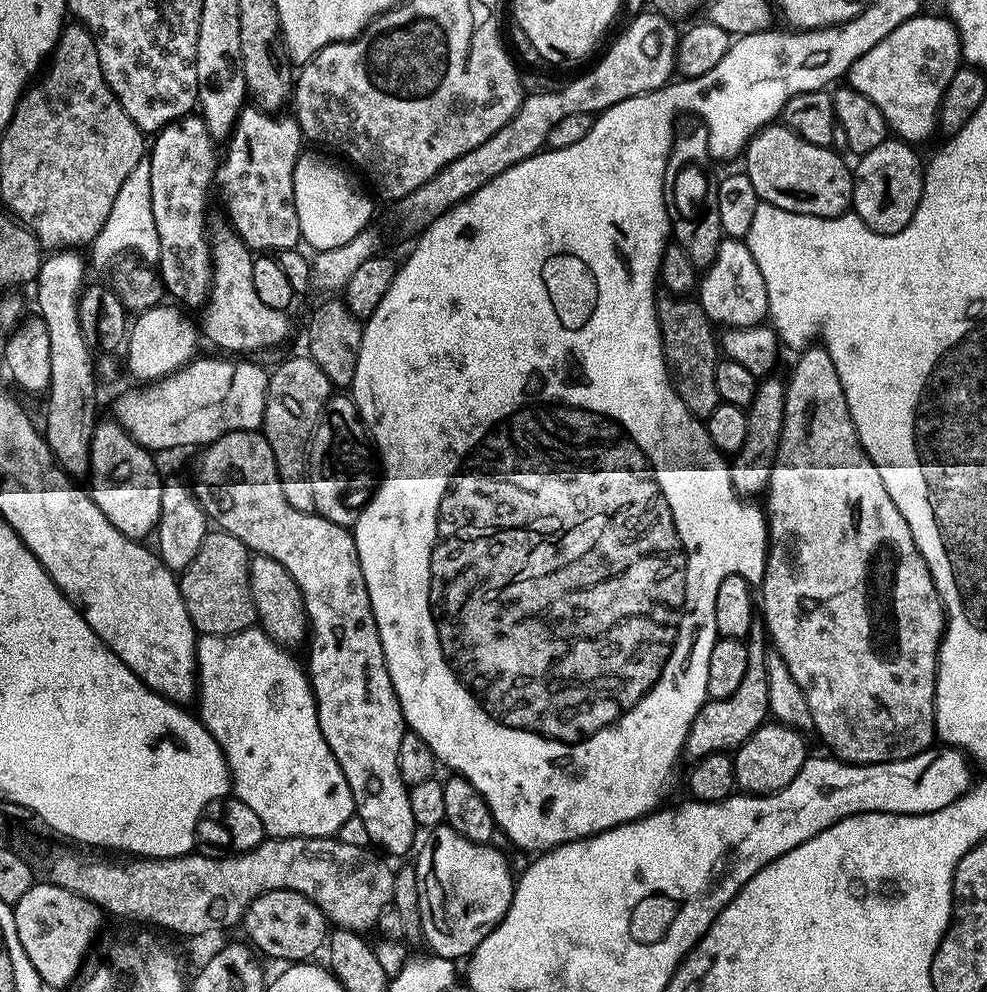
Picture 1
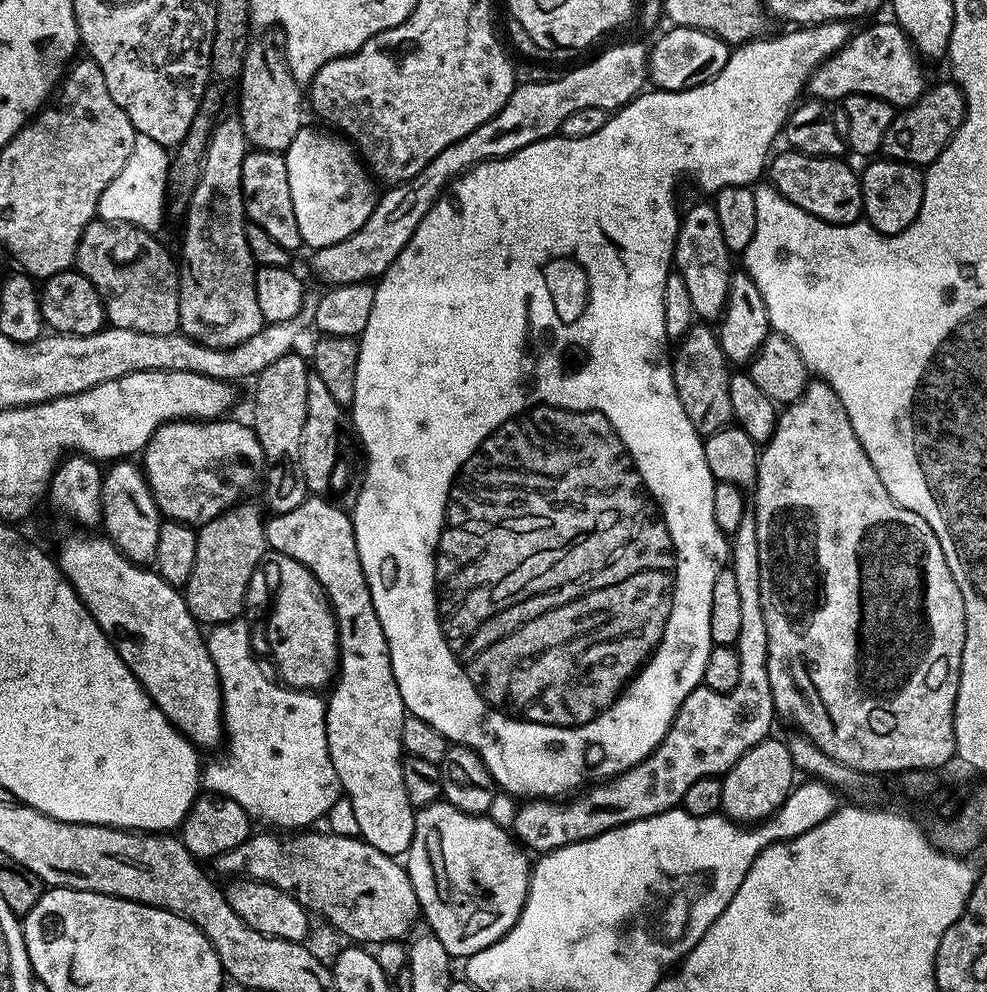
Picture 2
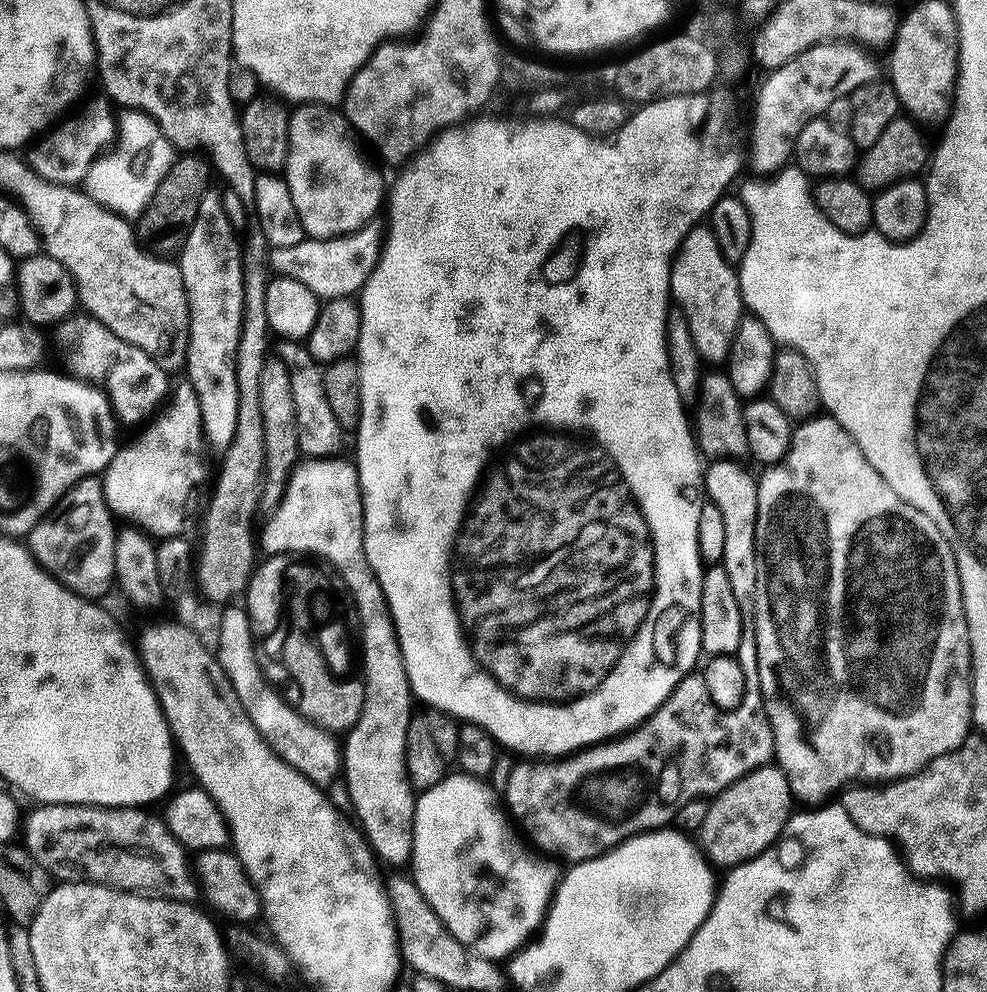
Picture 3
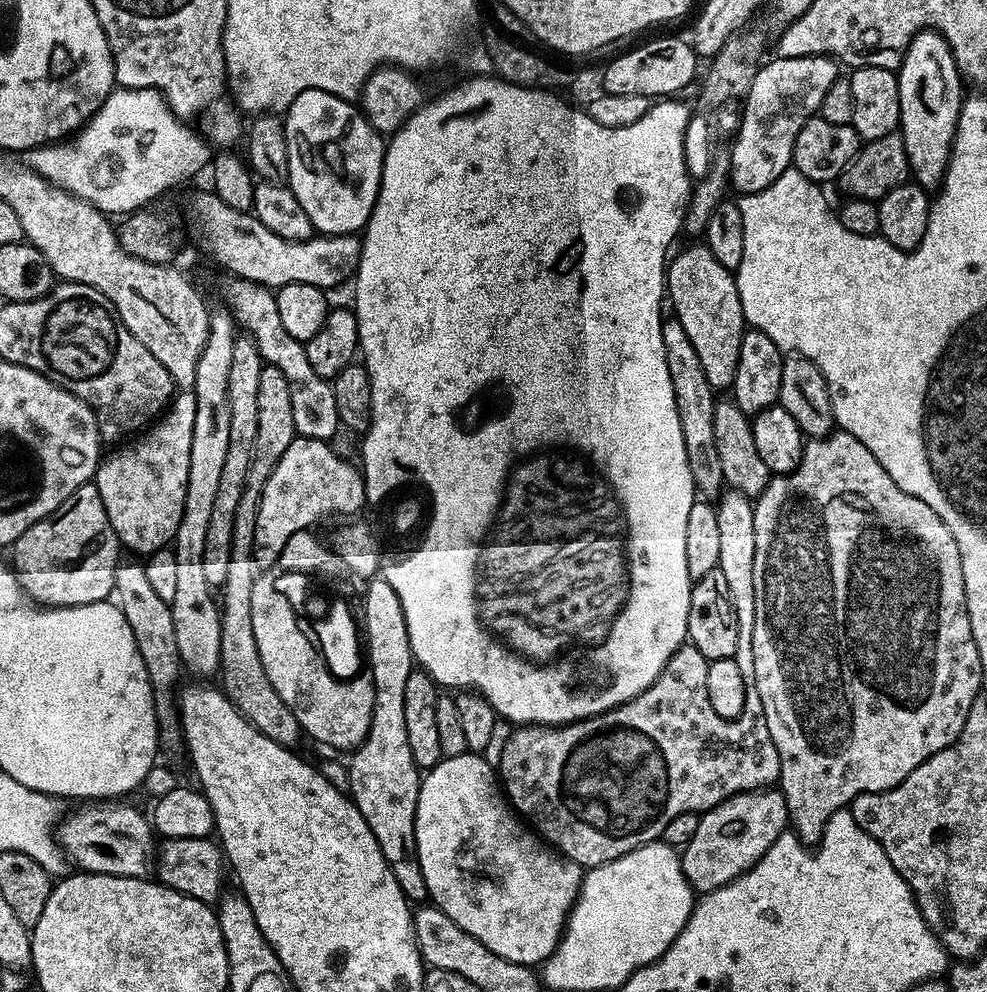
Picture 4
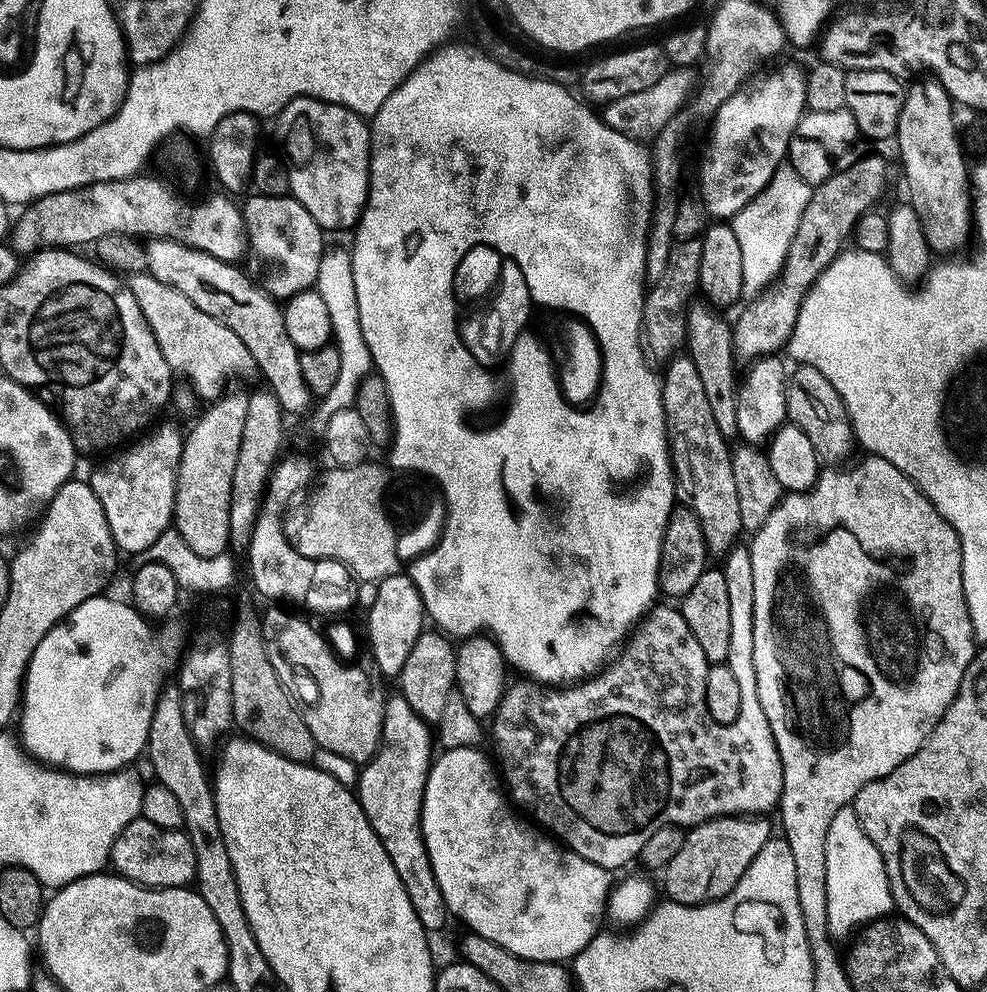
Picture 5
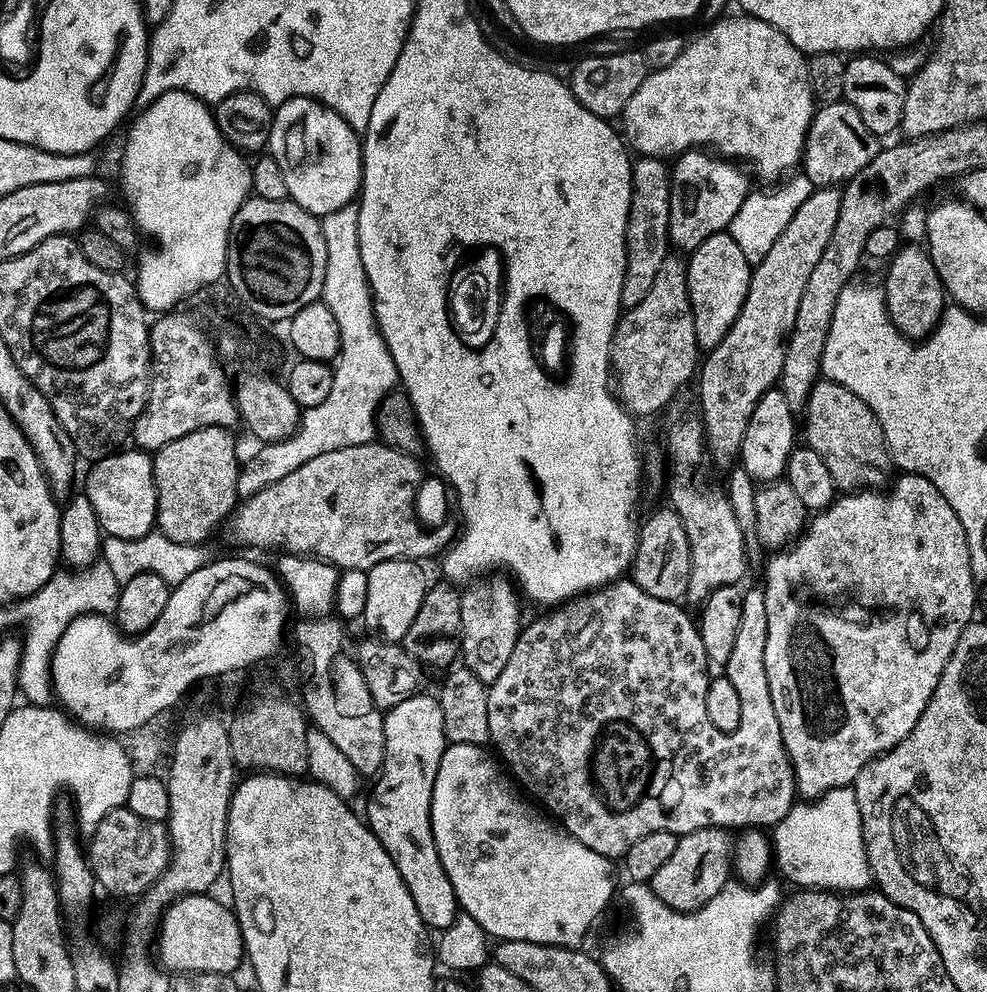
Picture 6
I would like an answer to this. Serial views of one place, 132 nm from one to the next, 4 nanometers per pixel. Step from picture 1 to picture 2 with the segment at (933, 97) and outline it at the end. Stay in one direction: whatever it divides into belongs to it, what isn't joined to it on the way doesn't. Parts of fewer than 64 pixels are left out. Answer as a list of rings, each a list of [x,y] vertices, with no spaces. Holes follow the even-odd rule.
[[[872,24],[865,32],[860,32],[857,36],[855,33],[834,55],[817,66],[808,79],[806,92],[809,97],[821,102],[840,102],[846,96],[866,94],[882,98],[887,104],[903,110],[915,103],[926,91],[920,64],[922,65],[921,57],[899,24]]]

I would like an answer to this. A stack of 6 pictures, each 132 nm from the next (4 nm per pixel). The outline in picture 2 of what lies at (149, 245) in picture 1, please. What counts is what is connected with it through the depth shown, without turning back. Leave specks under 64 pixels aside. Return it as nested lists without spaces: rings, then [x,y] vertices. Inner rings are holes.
[[[137,135],[134,150],[130,150],[130,158],[126,158],[126,166],[122,166],[122,174],[118,174],[118,178],[114,178],[114,182],[110,182],[110,186],[106,186],[106,190],[102,190],[102,194],[98,198],[97,217],[109,222],[132,224],[144,232],[159,233],[160,222],[164,214],[164,196],[166,200],[168,192],[169,163],[170,152],[165,145],[154,142],[154,138]]]

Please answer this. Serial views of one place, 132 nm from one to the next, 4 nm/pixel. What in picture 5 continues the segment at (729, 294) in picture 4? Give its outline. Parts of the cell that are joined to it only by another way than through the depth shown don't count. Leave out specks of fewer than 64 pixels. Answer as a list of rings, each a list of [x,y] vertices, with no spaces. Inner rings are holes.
[[[693,303],[688,311],[685,343],[687,353],[694,362],[694,366],[697,367],[698,376],[705,388],[706,399],[709,400],[710,410],[713,411],[714,422],[717,423],[724,440],[732,442],[738,438],[736,398],[738,372],[736,376],[732,327],[729,321],[722,320],[718,315],[720,314],[707,303]]]

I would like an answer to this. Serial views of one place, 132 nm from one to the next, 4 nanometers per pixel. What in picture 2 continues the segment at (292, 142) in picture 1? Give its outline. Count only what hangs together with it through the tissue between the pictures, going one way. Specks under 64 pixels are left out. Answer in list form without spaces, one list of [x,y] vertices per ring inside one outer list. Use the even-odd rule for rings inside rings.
[[[259,150],[249,151],[248,157],[242,162],[242,194],[244,195],[244,210],[247,219],[251,223],[256,224],[261,227],[262,230],[268,235],[268,240],[271,243],[276,243],[278,247],[282,248],[280,250],[288,250],[284,248],[296,248],[301,247],[302,241],[300,239],[300,231],[298,230],[298,218],[294,218],[294,198],[290,198],[290,178],[286,174],[286,162],[284,161],[283,155],[279,152],[262,152]]]

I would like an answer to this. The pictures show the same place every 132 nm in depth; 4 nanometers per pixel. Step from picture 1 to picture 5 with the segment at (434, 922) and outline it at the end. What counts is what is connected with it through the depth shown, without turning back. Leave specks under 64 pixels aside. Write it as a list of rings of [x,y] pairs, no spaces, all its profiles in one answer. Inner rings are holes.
[[[479,747],[449,748],[441,751],[433,759],[432,767],[428,770],[428,781],[424,787],[424,809],[420,811],[420,828],[424,832],[426,850],[430,854],[430,866],[434,870],[434,878],[438,878],[442,898],[446,902],[449,913],[455,919],[457,916],[465,924],[468,932],[476,932],[482,938],[490,938],[490,942],[502,946],[502,950],[510,950],[510,954],[514,954],[518,958],[537,960],[538,962],[554,962],[555,964],[571,961],[572,957],[577,956],[595,938],[596,933],[601,931],[600,919],[602,921],[605,919],[608,894],[614,887],[614,880],[608,877],[611,876],[609,869],[582,858],[571,848],[557,842],[551,835],[545,834],[539,827],[533,826],[523,815],[516,816],[517,809],[510,803],[493,761],[491,759],[488,761],[480,751]]]

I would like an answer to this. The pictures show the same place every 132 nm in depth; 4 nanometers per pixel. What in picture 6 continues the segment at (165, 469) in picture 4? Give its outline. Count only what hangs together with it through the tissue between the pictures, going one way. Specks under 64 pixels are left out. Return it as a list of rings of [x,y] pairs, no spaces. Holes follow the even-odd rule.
[[[144,450],[117,451],[95,461],[84,480],[82,495],[94,506],[101,533],[114,538],[138,539],[156,528],[156,487],[152,456]]]

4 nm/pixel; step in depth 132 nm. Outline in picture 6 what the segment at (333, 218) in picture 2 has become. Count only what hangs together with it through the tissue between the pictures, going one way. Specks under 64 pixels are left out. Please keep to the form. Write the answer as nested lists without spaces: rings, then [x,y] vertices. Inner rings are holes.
[[[296,96],[275,109],[272,129],[268,135],[267,151],[276,159],[278,166],[282,166],[290,199],[298,206],[302,206],[302,210],[306,210],[311,216],[317,218],[329,216],[357,199],[364,175],[361,137],[338,113],[318,103],[317,100]]]

